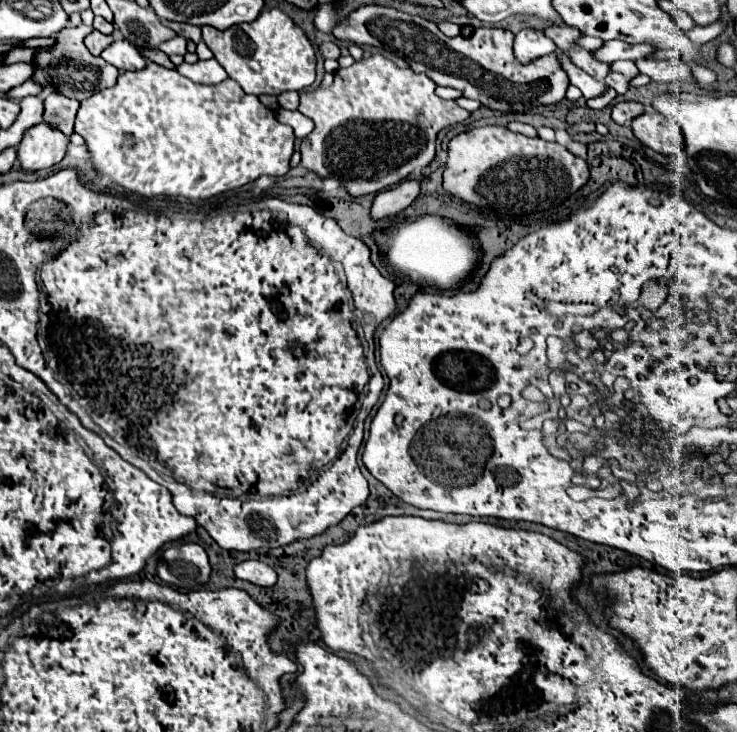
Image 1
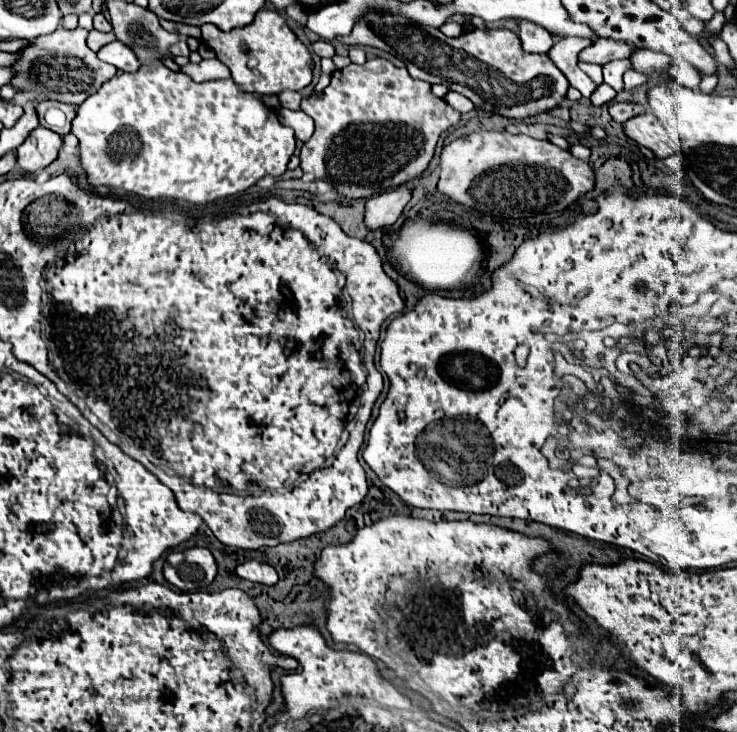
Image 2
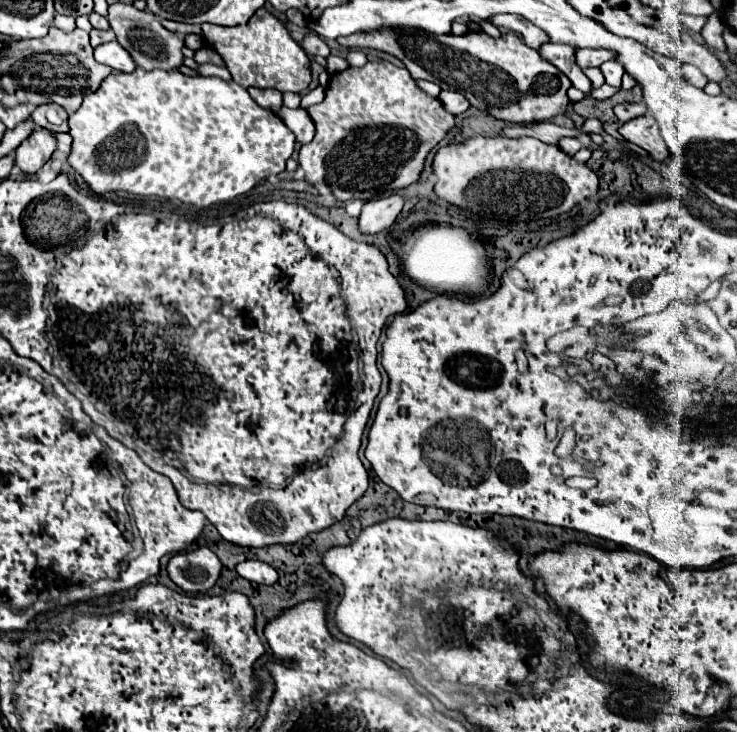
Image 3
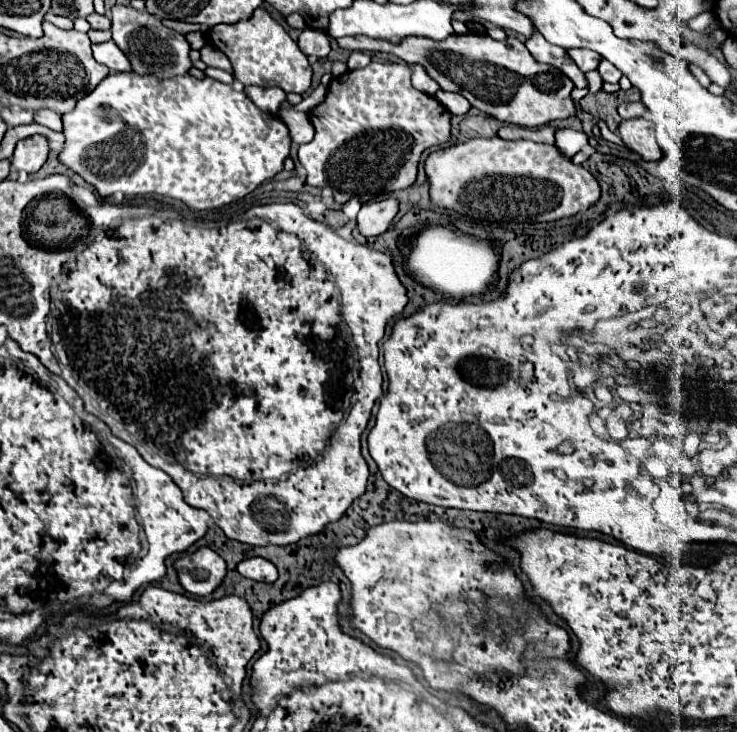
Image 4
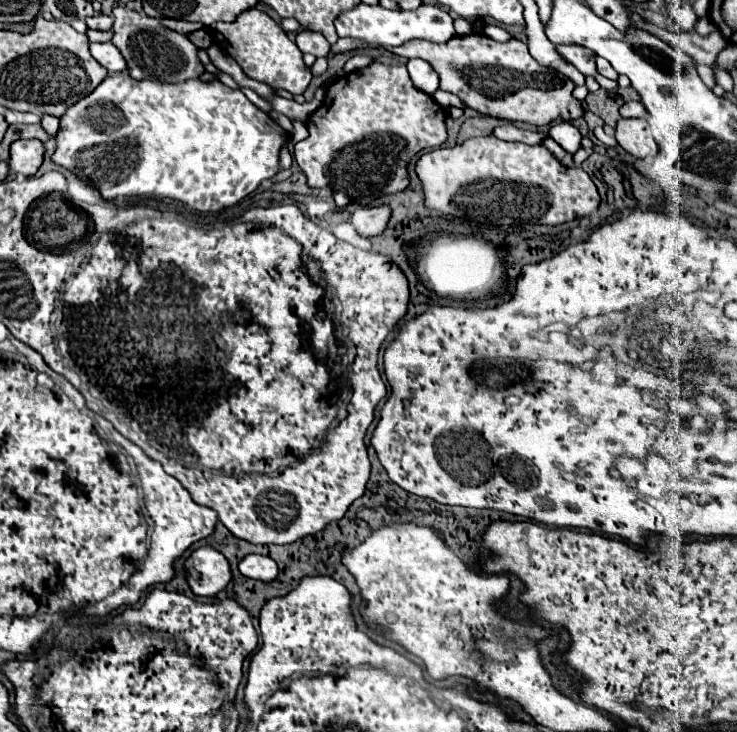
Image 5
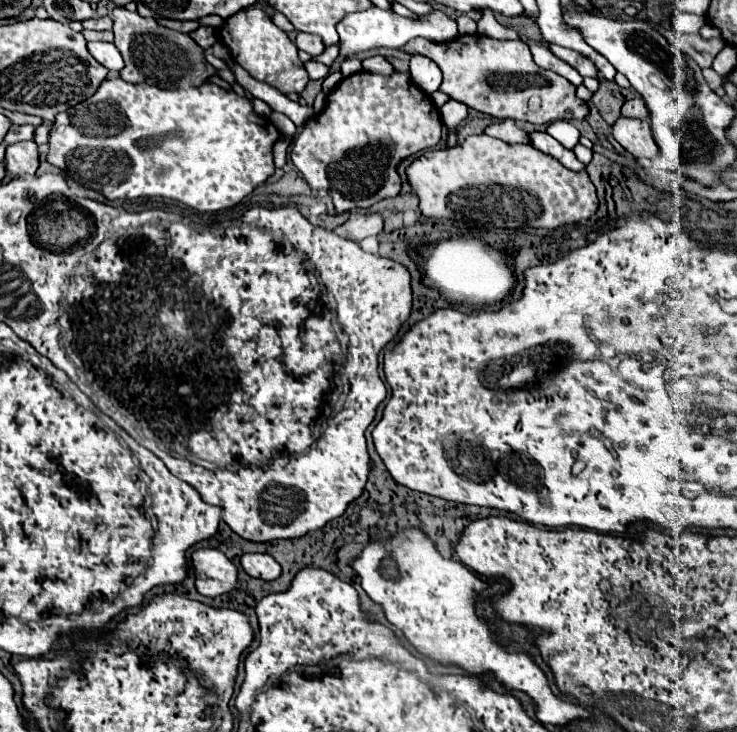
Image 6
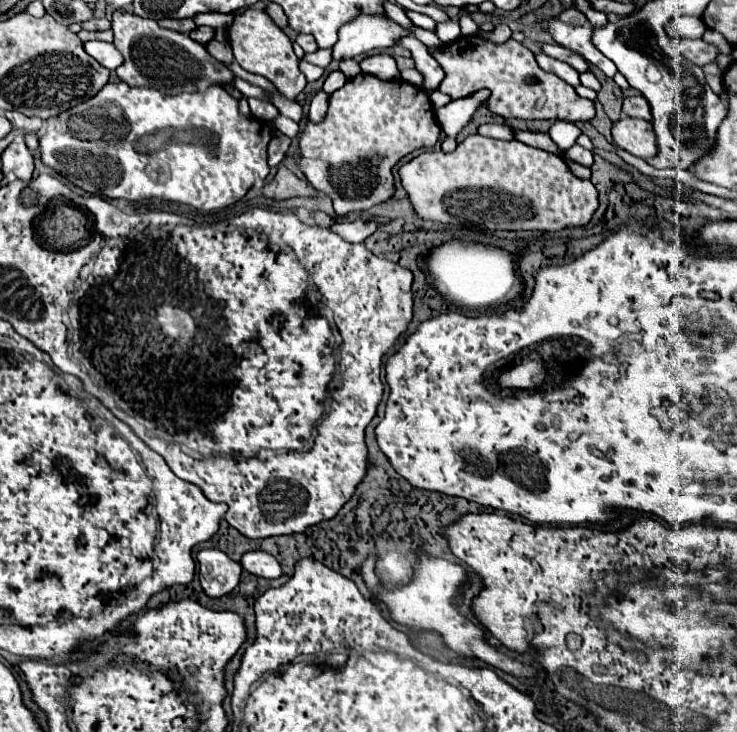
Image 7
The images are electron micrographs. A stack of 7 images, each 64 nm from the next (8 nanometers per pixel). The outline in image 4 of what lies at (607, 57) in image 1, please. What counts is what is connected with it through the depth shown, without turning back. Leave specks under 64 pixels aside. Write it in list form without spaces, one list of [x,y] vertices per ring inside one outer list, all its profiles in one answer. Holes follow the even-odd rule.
[[[572,48],[568,50],[570,58],[576,62],[576,66],[582,70],[582,72],[588,72],[588,70],[596,70],[602,56],[598,52],[592,52],[592,50],[580,50],[580,48]]]

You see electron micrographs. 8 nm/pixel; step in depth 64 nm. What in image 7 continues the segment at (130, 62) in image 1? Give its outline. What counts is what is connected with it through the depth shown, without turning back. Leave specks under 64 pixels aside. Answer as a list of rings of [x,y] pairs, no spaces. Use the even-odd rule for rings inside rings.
[[[84,42],[84,50],[108,70],[116,70],[124,62],[116,46],[108,42]]]

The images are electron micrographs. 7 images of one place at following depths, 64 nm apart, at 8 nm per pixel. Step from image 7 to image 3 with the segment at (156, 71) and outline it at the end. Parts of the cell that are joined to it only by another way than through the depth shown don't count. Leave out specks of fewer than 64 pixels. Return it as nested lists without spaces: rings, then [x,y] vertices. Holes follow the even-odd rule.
[[[116,2],[110,6],[110,14],[108,14],[108,22],[114,28],[116,40],[120,42],[122,48],[126,48],[132,56],[134,62],[144,68],[144,70],[154,70],[154,68],[162,68],[162,70],[176,70],[182,64],[182,46],[184,46],[184,38],[168,32],[156,14],[152,14],[150,10],[138,10],[132,4],[124,4],[124,2]]]

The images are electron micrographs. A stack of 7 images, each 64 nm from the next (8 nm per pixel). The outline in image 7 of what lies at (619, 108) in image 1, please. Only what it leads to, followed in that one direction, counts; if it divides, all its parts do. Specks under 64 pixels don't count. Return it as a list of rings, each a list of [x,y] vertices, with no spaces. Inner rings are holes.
[[[632,96],[624,100],[624,114],[632,118],[642,118],[642,120],[652,120],[650,106],[644,100],[644,96]]]

